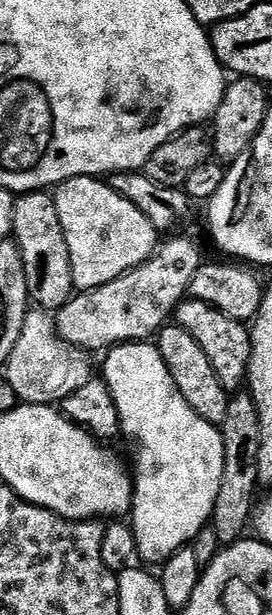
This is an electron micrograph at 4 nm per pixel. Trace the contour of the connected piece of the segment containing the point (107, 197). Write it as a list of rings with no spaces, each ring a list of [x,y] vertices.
[[[84,175],[58,183],[53,195],[67,237],[67,253],[71,253],[71,277],[78,292],[90,291],[99,285],[123,277],[153,256],[159,233],[143,213],[127,197],[123,197],[104,178]]]

